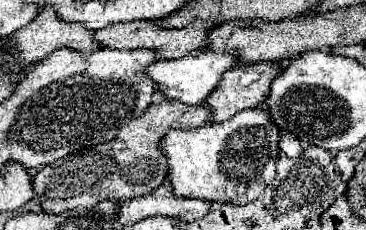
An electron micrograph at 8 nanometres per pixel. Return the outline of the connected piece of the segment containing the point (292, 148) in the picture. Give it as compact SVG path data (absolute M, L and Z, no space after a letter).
M283 131L283 137L281 137L281 153L285 153L287 157L299 157L303 153L303 145L301 145L301 141L293 133Z

